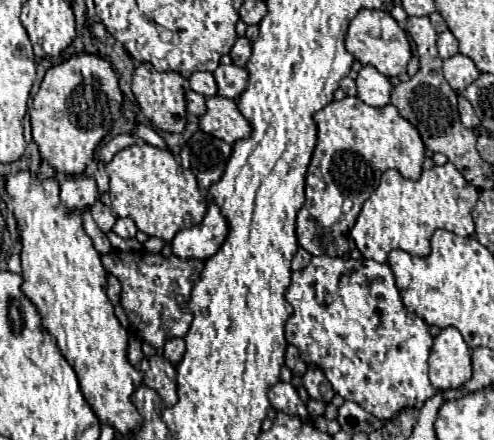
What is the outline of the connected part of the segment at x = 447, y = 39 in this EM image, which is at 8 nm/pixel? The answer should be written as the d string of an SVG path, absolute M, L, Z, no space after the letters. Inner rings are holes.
M446 30L446 32L442 32L442 34L438 36L438 54L440 54L442 60L458 54L458 40L454 38L452 32Z

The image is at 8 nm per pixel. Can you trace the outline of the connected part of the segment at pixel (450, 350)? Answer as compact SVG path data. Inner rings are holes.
M444 328L436 338L428 358L430 382L436 390L460 388L472 378L470 348L456 328Z

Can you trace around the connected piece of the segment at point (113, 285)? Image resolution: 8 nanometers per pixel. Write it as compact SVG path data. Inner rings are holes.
M108 274L108 298L112 300L112 304L118 304L120 302L120 282L116 276Z

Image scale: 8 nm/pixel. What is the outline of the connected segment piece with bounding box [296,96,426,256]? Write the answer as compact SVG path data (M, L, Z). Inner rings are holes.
M346 96L344 100L334 100L328 106L324 106L320 112L314 114L316 126L318 126L318 144L314 148L308 174L306 174L306 202L302 210L298 212L298 222L296 222L296 236L298 242L304 250L308 250L312 256L344 256L354 250L354 242L350 240L348 232L352 230L362 204L372 196L372 192L380 184L380 176L394 168L398 170L404 178L408 180L418 180L422 174L422 164L426 158L426 148L424 142L420 140L420 132L408 124L396 112L396 106L388 104L382 108L372 108L364 104L358 96ZM344 202L352 202L350 210L344 210Z

